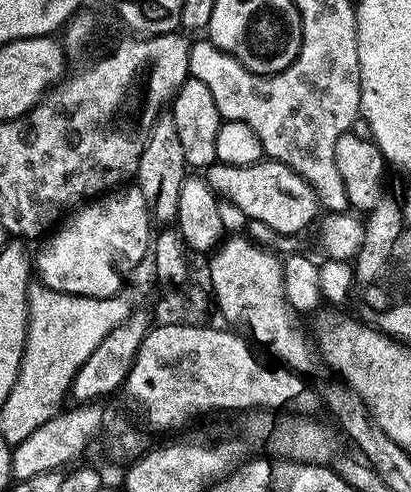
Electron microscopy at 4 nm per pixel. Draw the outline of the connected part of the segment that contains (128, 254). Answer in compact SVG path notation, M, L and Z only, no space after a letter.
M138 185L123 189L88 201L58 223L39 254L39 274L46 289L90 298L110 296L124 285L119 274L137 269L139 261L148 257L153 242L151 207Z

